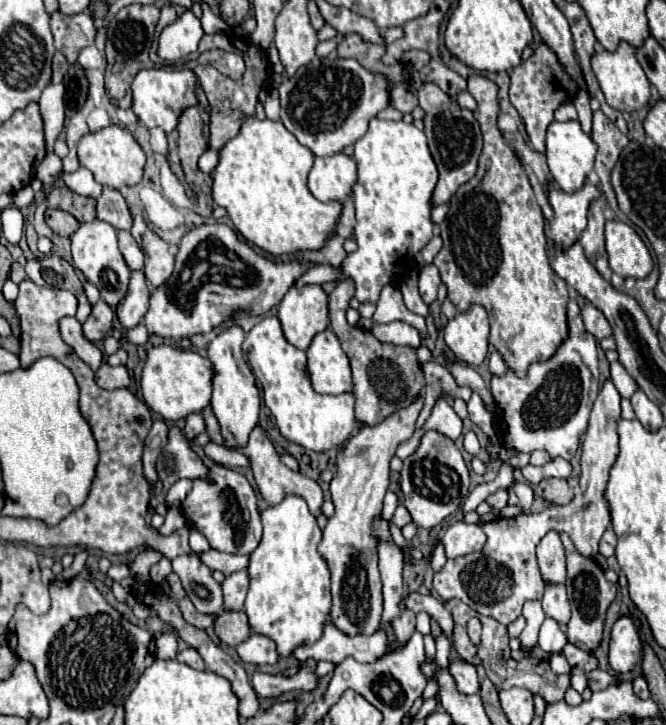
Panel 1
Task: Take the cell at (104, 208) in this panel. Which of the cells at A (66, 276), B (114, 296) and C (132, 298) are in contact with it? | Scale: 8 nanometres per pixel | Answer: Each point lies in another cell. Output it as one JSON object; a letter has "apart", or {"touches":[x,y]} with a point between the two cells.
{"A":"apart","B":{"touches":[107,222]},"C":"apart"}

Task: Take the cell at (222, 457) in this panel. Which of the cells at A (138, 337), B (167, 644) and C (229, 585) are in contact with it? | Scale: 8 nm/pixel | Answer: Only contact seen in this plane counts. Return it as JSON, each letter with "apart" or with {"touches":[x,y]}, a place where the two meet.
{"A":"apart","B":"apart","C":"apart"}

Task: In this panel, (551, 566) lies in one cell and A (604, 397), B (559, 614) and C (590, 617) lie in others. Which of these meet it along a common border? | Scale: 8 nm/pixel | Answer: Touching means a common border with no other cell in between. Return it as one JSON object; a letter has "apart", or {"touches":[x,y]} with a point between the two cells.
{"A":{"touches":[536,556]},"B":{"touches":[555,584]},"C":{"touches":[565,556]}}

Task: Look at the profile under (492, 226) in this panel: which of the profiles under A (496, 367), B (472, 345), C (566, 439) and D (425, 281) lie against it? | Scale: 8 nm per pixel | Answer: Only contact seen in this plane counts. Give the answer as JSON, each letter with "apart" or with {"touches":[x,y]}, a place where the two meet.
{"A":{"touches":[502,357]},"B":{"touches":[486,316]},"C":{"touches":[554,353]},"D":{"touches":[438,272]}}

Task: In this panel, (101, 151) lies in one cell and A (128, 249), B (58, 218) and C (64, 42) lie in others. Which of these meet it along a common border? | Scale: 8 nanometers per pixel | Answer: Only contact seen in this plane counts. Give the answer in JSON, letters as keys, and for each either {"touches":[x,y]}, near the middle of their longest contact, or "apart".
{"A":"apart","B":"apart","C":"apart"}

